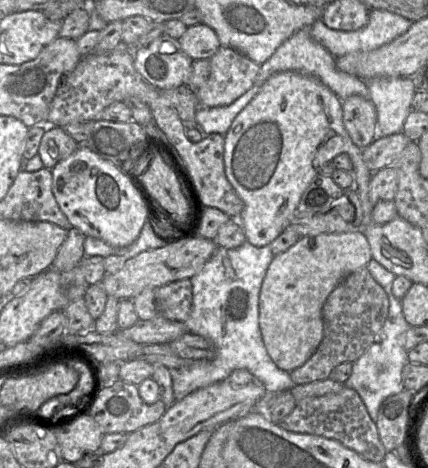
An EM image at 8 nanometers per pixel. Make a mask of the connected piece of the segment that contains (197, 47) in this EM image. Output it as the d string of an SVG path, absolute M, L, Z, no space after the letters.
M203 23L187 27L178 42L192 60L209 60L221 47L216 32Z

